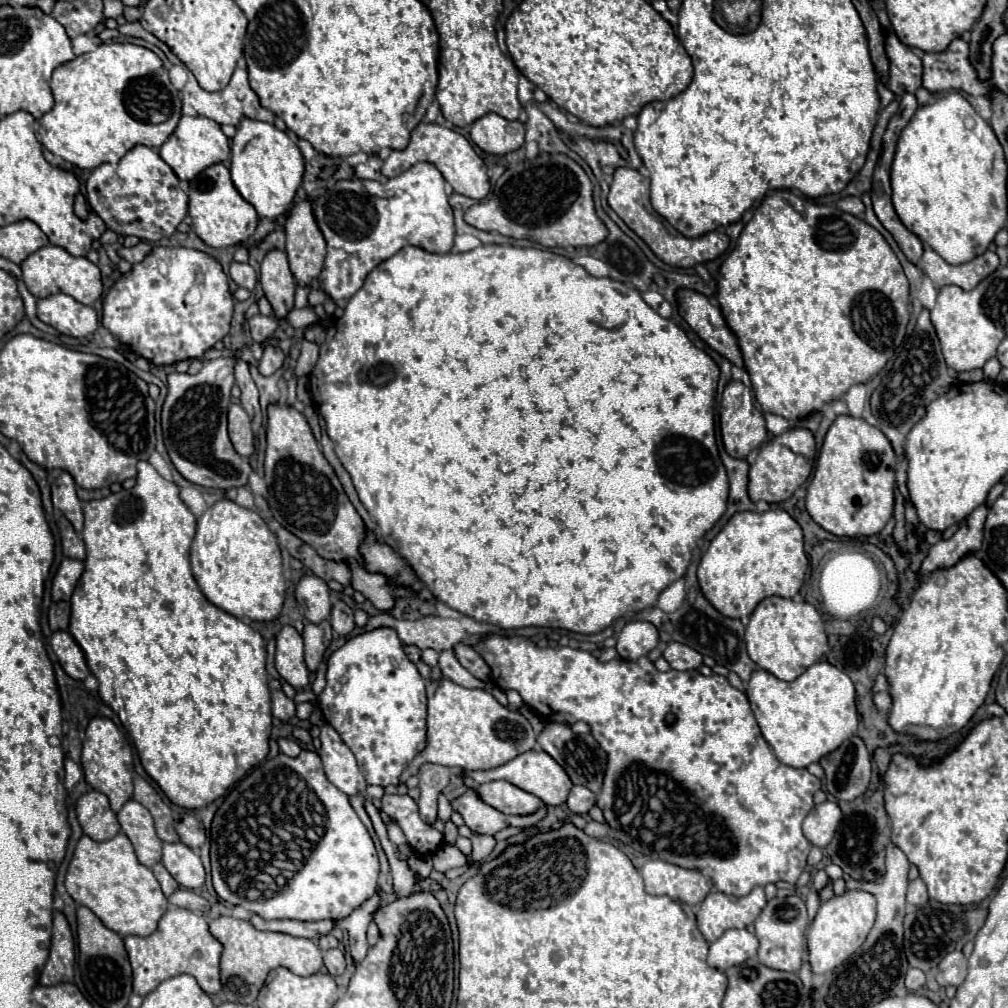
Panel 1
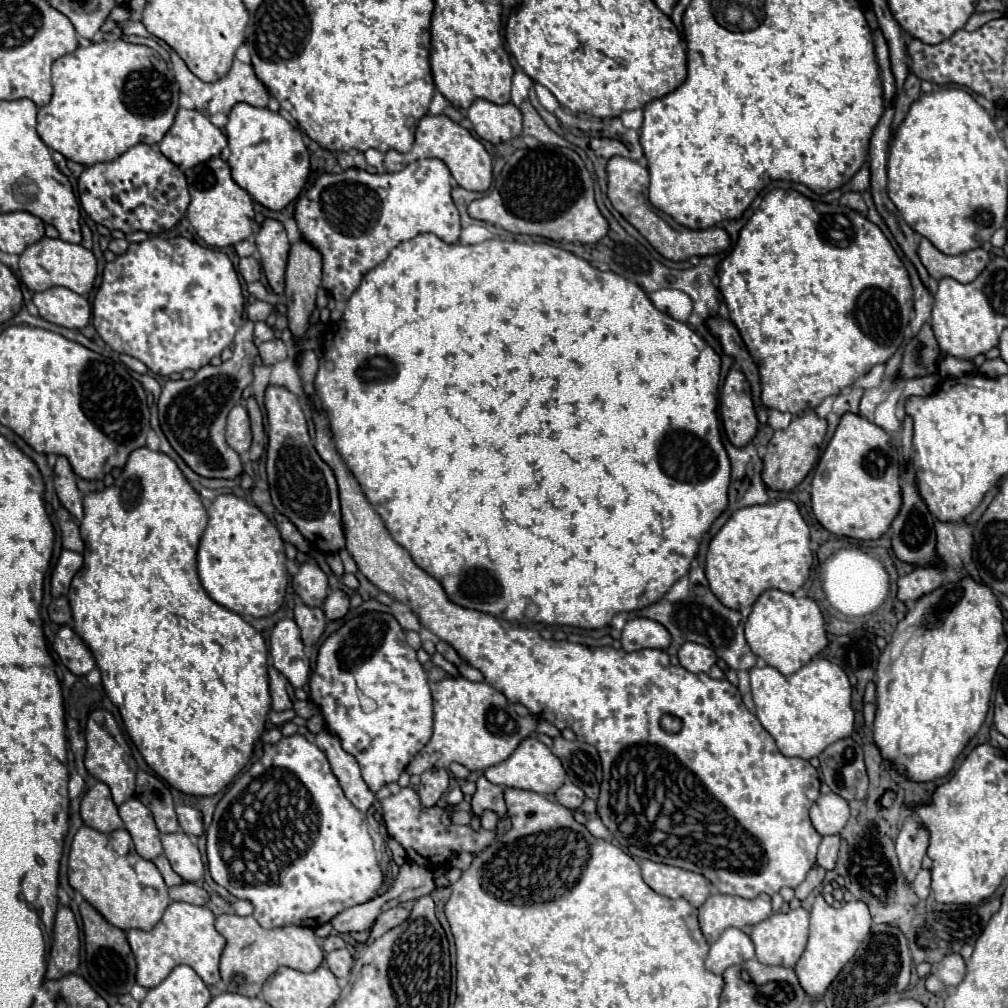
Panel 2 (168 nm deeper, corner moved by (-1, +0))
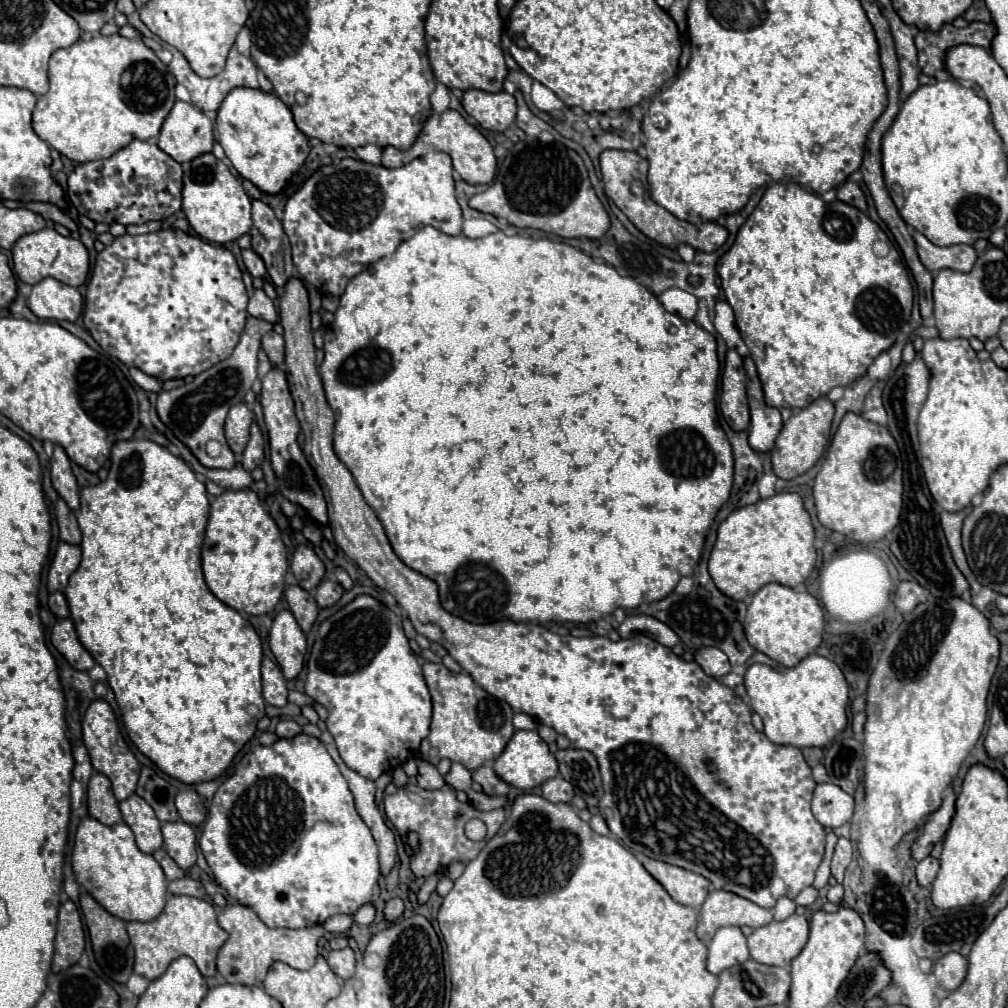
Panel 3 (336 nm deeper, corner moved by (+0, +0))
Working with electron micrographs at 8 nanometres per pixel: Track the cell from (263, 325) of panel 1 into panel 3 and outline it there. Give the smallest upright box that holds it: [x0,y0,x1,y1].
[249,290,277,322]

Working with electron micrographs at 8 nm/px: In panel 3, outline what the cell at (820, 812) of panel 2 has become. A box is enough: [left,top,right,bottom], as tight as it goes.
[811,782,855,828]

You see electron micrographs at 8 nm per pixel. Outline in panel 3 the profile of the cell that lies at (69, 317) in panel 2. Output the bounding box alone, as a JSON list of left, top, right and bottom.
[27,278,83,322]

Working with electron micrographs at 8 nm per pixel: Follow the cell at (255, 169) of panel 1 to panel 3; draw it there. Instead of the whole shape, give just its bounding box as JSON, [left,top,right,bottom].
[215,86,309,194]

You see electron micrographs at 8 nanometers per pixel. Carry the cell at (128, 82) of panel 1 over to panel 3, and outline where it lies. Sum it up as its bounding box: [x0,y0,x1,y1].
[33,34,175,160]

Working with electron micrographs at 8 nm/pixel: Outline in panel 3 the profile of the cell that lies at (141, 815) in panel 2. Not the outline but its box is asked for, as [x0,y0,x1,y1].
[119,794,163,854]

